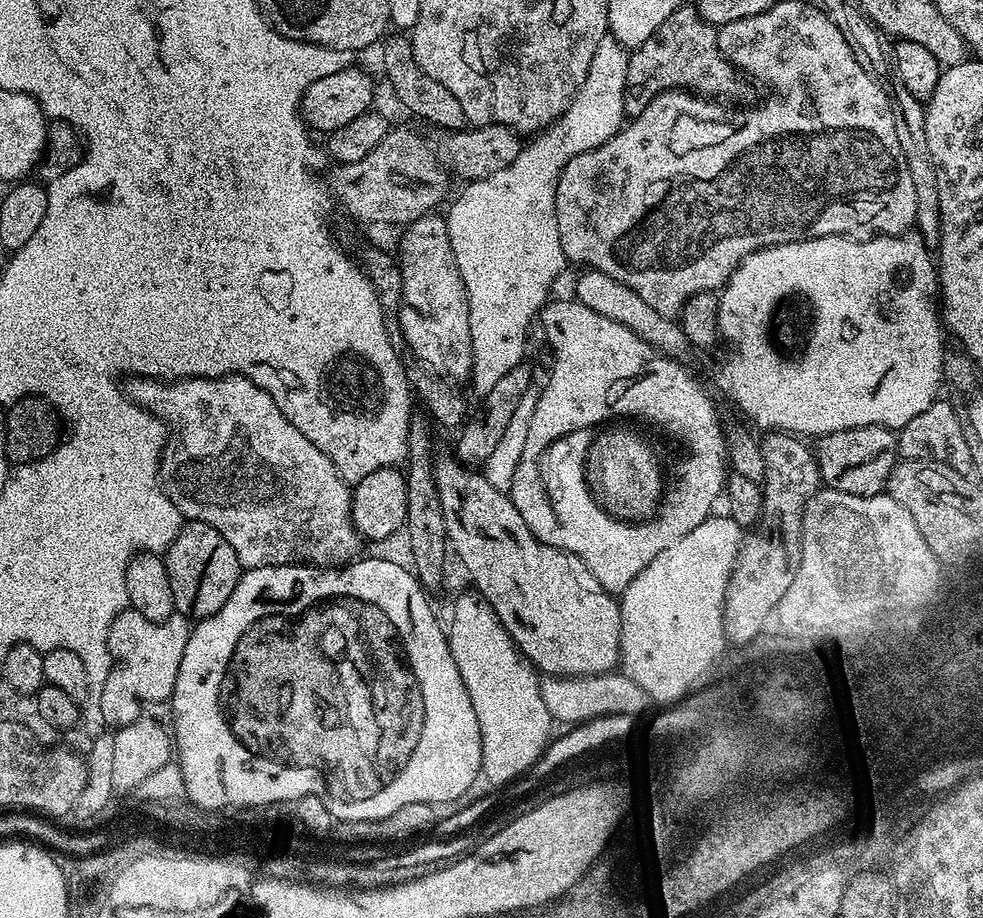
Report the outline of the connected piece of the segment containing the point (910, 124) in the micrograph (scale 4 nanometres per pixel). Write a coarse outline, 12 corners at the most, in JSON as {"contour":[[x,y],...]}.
{"contour":[[896,65],[862,66],[882,86],[914,182],[915,231],[940,246],[938,178],[925,105]]}

